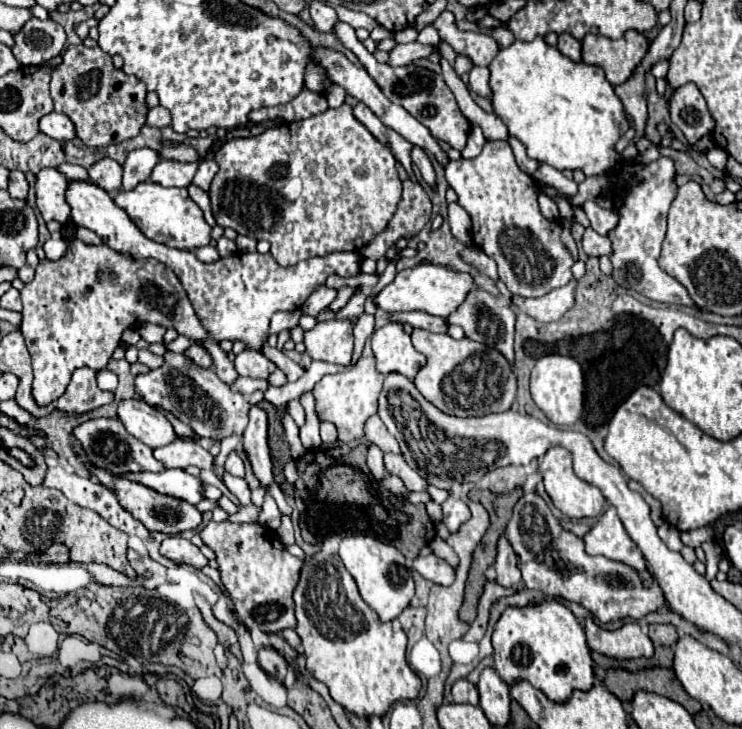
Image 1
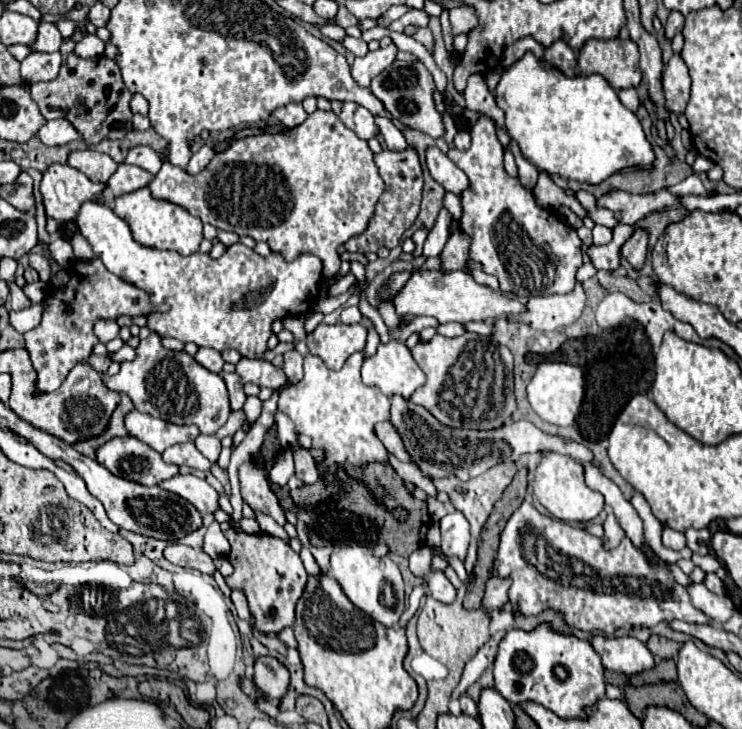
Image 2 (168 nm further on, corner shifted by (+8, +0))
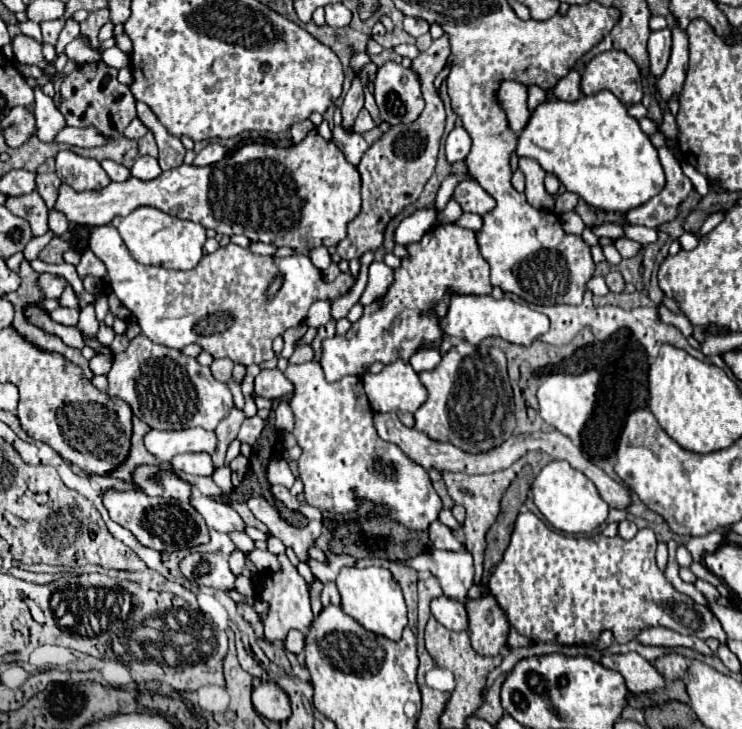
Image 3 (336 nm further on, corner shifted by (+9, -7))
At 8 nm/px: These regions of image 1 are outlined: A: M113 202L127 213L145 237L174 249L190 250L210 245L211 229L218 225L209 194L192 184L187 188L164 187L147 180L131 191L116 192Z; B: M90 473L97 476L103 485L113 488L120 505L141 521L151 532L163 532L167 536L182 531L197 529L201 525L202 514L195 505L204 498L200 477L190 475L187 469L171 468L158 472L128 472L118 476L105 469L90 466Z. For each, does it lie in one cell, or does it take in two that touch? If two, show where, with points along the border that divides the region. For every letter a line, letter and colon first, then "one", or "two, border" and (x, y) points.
A: two, border (187, 188), (188, 195), (198, 206), (204, 220), (211, 228)
B: two, border (117, 476), (140, 482), (157, 492), (181, 498), (194, 506)

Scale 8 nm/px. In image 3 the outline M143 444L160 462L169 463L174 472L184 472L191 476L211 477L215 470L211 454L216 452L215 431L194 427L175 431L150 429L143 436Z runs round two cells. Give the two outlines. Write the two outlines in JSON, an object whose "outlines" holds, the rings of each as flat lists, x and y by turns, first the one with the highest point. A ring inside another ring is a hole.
{"outlines":[[[194,427,175,431,150,429,143,436,143,444,160,462,169,463,175,454,214,454,217,447,215,431]],[[205,452,175,454,169,464,174,472,191,476,211,477,215,470,211,454]]]}

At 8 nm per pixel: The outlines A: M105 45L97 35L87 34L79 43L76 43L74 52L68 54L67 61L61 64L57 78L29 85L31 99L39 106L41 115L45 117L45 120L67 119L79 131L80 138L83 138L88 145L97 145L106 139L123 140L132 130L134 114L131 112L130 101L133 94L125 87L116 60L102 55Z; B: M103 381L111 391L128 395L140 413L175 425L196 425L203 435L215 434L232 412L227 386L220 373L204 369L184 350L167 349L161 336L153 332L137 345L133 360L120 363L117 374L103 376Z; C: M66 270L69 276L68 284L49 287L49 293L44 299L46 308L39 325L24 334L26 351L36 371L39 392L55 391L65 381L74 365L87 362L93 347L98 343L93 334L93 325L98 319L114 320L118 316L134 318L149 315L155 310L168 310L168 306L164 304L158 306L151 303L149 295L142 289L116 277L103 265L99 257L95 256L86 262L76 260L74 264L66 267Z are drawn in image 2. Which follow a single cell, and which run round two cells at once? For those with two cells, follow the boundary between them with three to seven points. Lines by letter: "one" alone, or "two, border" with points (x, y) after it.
A: two, border (73, 52), (84, 58), (101, 54)
B: one
C: one

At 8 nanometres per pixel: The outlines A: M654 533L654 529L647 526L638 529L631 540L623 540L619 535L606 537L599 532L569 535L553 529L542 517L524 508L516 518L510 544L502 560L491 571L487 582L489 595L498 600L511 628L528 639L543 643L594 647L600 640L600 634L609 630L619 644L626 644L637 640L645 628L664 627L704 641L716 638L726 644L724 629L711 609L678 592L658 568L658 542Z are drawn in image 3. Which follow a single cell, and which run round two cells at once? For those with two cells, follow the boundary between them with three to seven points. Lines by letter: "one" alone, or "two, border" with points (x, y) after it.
A: one

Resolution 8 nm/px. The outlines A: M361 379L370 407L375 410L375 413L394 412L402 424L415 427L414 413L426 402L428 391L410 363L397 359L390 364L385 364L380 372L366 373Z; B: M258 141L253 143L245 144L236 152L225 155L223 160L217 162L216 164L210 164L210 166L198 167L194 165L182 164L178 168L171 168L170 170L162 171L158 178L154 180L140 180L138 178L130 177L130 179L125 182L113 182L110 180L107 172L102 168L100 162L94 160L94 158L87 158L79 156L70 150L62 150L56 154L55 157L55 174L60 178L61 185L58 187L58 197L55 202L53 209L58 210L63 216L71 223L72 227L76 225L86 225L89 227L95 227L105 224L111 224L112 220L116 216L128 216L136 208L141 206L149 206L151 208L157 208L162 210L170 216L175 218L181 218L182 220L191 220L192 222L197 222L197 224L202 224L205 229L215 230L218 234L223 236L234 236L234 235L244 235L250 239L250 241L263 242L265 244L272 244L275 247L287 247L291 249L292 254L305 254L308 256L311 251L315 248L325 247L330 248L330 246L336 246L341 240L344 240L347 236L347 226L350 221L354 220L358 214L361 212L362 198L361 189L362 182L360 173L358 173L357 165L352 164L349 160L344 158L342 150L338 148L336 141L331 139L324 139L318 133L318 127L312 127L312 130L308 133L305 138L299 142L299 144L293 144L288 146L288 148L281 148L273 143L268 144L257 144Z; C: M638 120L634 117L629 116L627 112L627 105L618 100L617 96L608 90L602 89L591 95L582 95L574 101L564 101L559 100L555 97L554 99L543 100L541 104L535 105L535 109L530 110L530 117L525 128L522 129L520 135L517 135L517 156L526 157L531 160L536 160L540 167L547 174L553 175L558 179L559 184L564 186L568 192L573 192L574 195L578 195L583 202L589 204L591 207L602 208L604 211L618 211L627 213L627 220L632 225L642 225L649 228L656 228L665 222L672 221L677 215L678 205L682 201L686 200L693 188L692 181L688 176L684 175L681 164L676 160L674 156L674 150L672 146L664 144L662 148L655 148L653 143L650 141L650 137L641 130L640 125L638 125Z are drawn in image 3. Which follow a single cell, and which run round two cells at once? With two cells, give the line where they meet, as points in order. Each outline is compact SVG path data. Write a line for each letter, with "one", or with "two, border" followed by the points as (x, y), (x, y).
A: one
B: two, border (110, 180), (104, 187), (83, 191), (76, 190), (65, 181), (61, 182)
C: two, border (657, 150), (658, 159), (664, 174), (664, 185), (646, 201), (626, 212)

